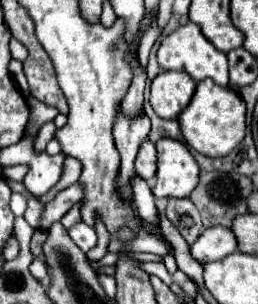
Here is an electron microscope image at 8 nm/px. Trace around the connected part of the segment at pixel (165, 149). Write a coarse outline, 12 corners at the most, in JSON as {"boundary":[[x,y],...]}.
{"boundary":[[176,139],[156,141],[154,197],[188,197],[198,163]]}

